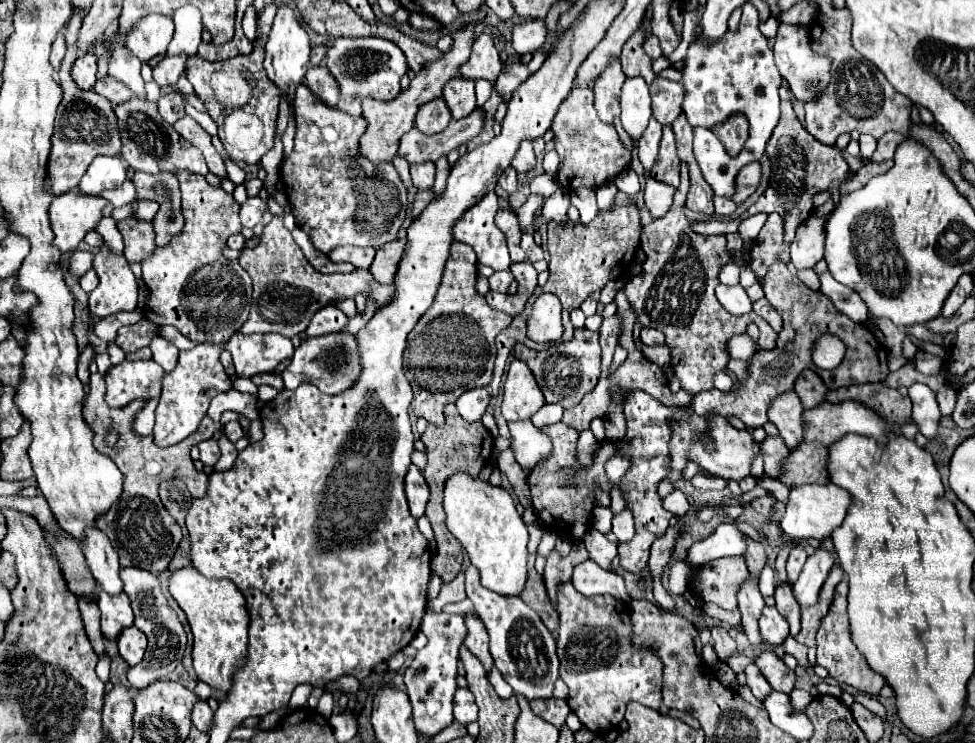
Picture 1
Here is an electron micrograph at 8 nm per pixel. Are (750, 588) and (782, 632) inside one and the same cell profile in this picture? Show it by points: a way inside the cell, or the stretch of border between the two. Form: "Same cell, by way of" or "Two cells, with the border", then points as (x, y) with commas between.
Two cells, with the border (766, 607), (763, 609), (762, 615), (759, 619), (760, 632), (762, 638), (764, 639), (764, 642), (766, 643), (766, 646)

